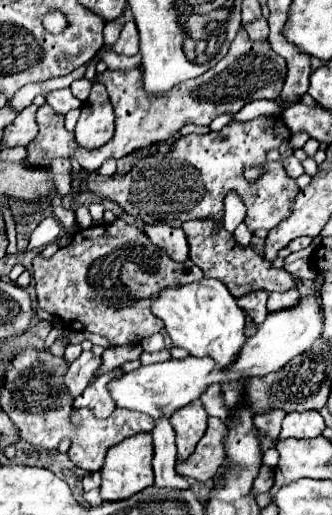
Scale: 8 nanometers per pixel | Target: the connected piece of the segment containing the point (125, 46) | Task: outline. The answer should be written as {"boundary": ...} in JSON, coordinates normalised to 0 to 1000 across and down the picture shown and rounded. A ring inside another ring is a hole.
{"boundary":[[[401,39],[370,50],[358,78],[352,78],[346,85],[334,85],[334,89],[316,85],[316,89],[274,113],[274,120],[292,124],[316,101],[346,101],[346,105],[377,105],[377,109],[401,109],[401,105],[419,101],[419,66],[413,66],[413,50],[407,50]]]}

